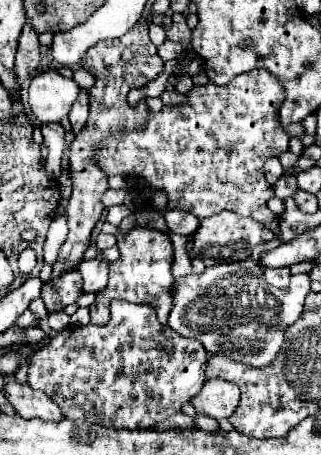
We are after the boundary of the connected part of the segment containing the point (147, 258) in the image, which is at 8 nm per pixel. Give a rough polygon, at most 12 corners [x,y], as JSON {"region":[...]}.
{"region":[[135,226],[117,236],[119,260],[97,292],[91,324],[109,322],[109,302],[149,304],[167,324],[173,308],[173,244]]}

